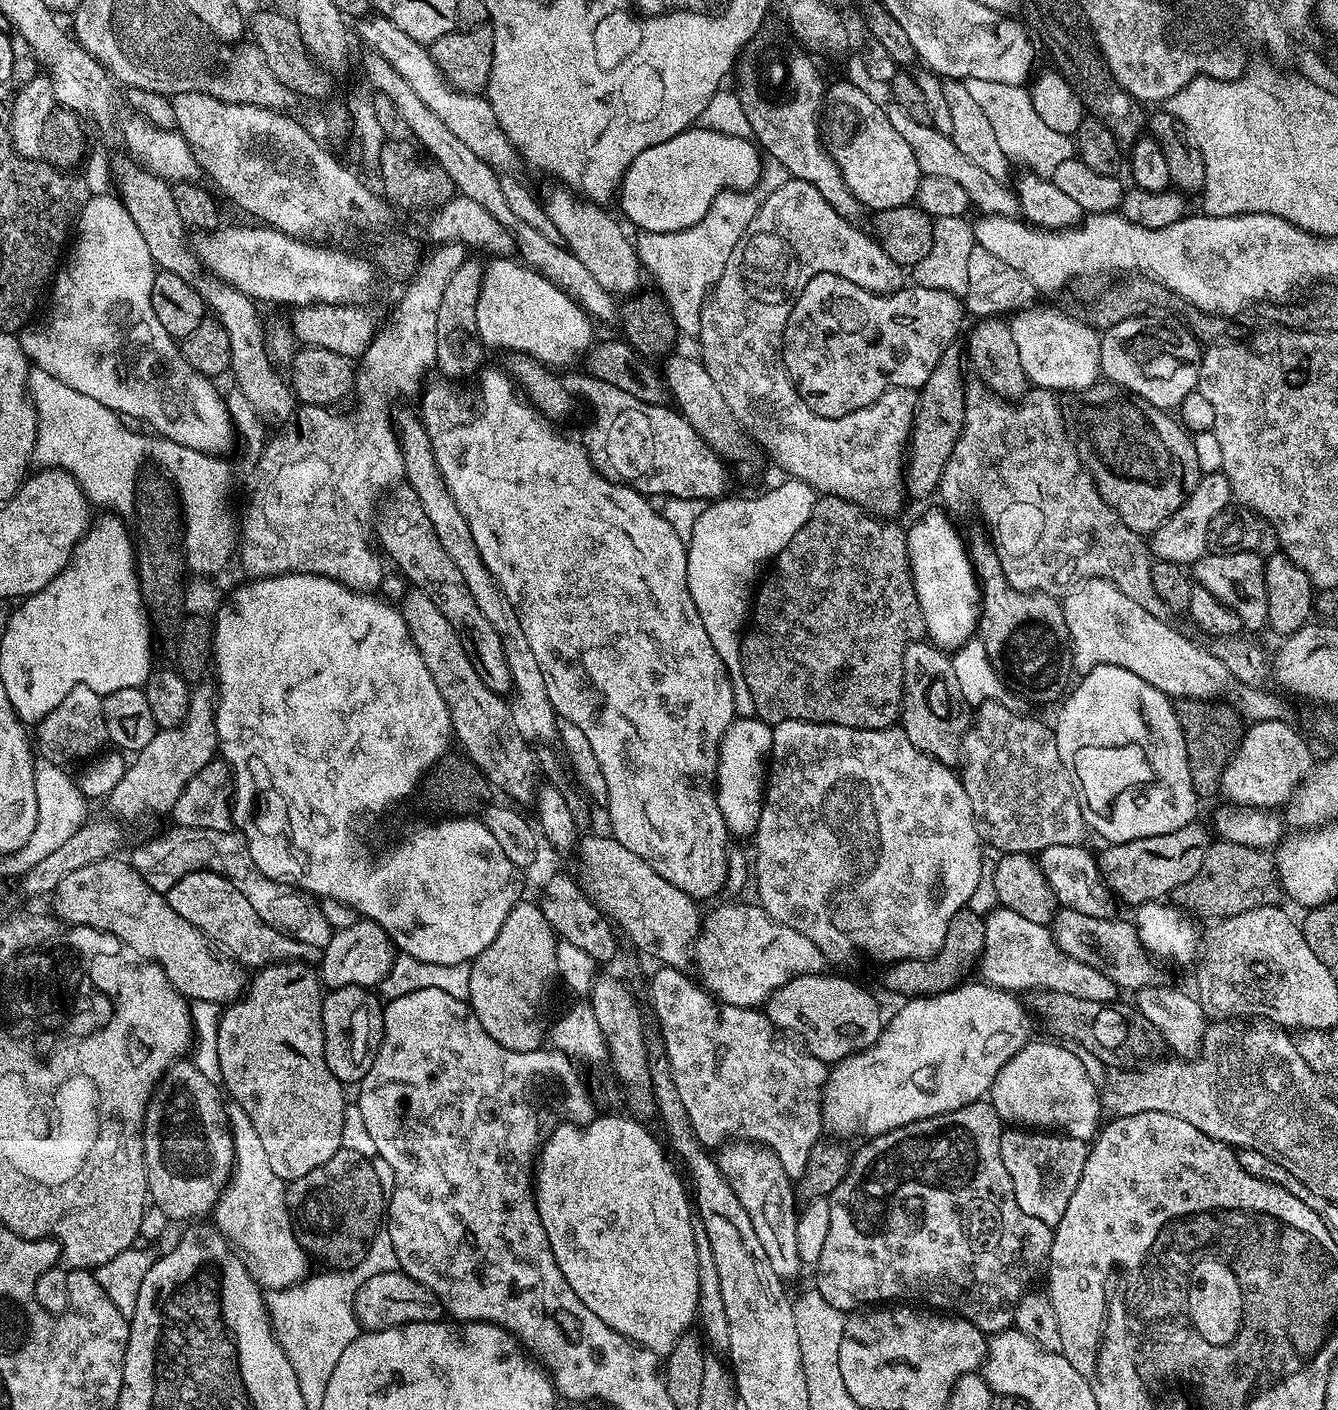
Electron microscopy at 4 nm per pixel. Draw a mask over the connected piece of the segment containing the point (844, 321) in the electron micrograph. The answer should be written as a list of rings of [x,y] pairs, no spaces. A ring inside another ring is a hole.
[[[818,274],[806,282],[784,331],[784,368],[800,396],[814,414],[842,418],[862,406],[870,406],[891,388],[923,388],[926,378],[944,351],[953,347],[960,319],[966,316],[961,297],[946,290],[901,286],[894,292],[868,292],[838,274]]]

